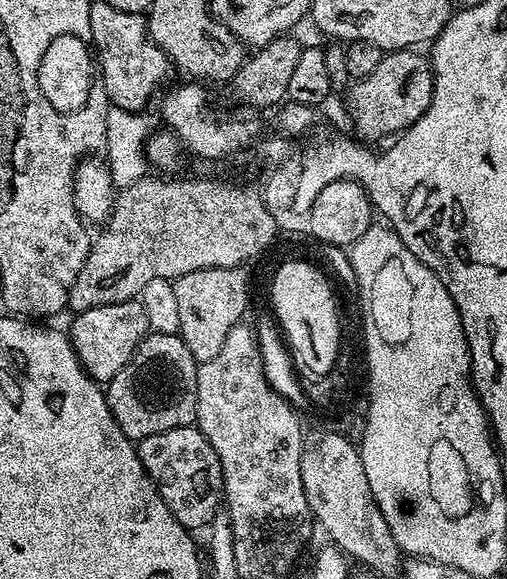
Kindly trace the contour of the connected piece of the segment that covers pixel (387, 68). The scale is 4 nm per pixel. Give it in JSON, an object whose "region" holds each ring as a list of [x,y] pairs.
{"region":[[[417,50],[385,52],[379,66],[362,80],[350,83],[349,120],[353,123],[352,135],[358,141],[381,140],[384,136],[396,137],[412,126],[433,101],[433,65],[420,56]]]}

